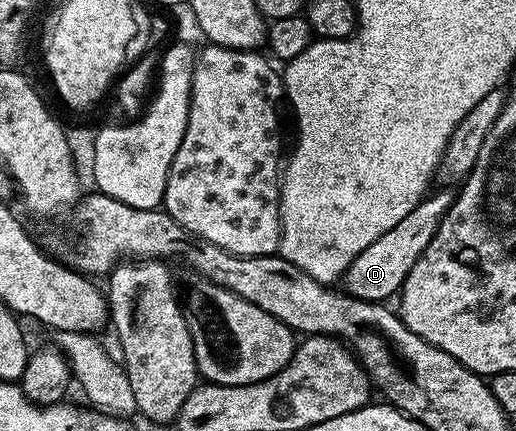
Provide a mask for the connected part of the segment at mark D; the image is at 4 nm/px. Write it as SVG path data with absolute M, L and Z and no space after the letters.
M434 190L426 194L421 202L415 205L415 209L411 209L411 213L407 213L403 221L399 221L399 225L387 229L387 233L383 233L379 241L363 249L363 253L359 253L355 261L351 261L343 276L343 287L348 294L354 295L356 299L365 299L369 303L380 303L389 301L392 295L394 298L400 292L405 278L411 273L411 269L415 269L415 261L419 261L427 245L431 245L431 237L435 237L442 217L454 201L455 195L452 190L441 190L445 191Z

